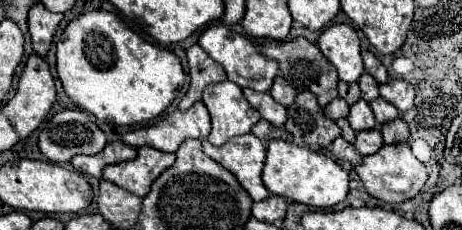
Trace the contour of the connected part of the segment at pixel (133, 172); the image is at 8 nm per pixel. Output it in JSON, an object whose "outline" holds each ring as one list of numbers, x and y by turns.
{"outline":[[141,147,135,159,107,165,103,169,101,179,123,187,137,197,145,197,149,193,151,181,155,181,167,167,171,167,173,161,175,161,173,153,163,153,153,147]]}

